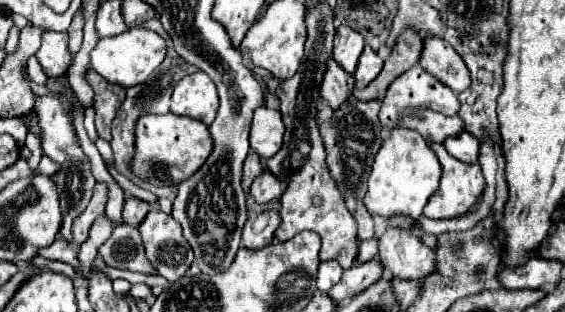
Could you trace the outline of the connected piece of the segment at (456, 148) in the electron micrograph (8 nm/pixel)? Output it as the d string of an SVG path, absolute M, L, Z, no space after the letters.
M463 131L461 135L455 135L455 137L449 137L445 139L445 149L459 161L463 163L477 163L477 157L479 157L479 139L473 137L471 133Z

